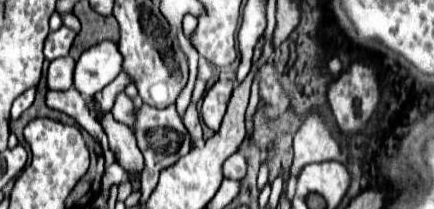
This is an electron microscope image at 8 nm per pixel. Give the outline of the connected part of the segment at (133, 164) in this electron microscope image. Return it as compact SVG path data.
M89 100L89 108L91 108L91 112L97 112L97 120L103 124L103 128L109 136L109 148L111 148L117 164L125 170L127 180L131 180L133 174L141 176L141 172L143 172L143 154L137 148L133 132L127 126L115 122L115 118L111 118L111 114L101 116L101 106L97 102Z

